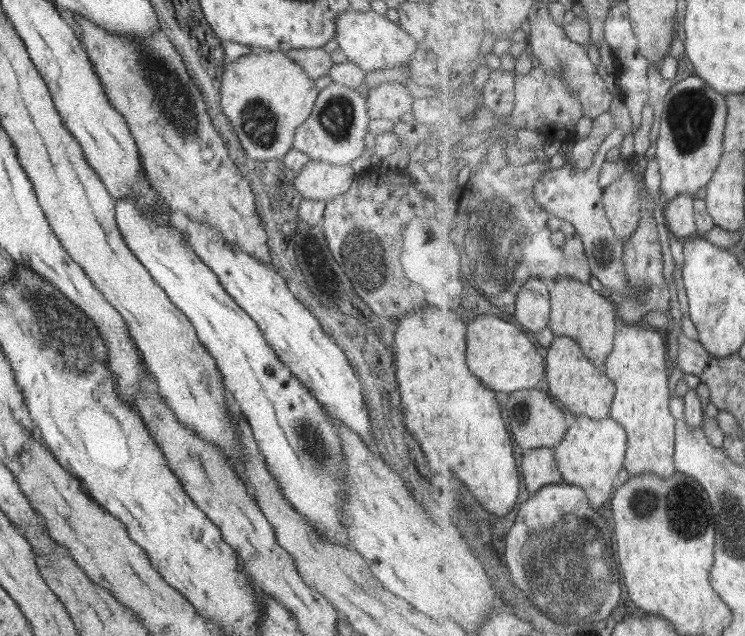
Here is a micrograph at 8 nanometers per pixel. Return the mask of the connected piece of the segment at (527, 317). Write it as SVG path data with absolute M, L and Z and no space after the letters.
M532 278L525 284L519 296L515 315L524 328L533 332L550 328L553 315L553 284L540 278Z

